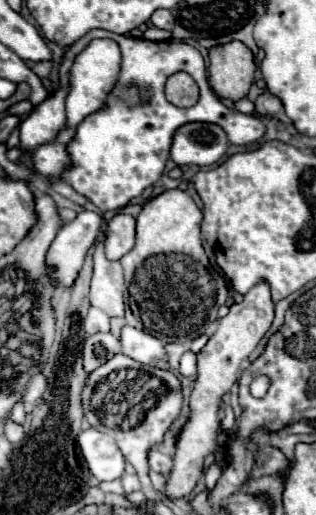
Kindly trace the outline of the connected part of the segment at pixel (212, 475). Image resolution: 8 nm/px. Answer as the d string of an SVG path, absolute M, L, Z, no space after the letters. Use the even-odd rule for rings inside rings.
M212 464L212 466L206 468L206 472L204 472L204 480L206 480L208 490L212 490L212 488L216 486L216 482L218 482L220 476L222 476L222 468L220 468L218 464Z

